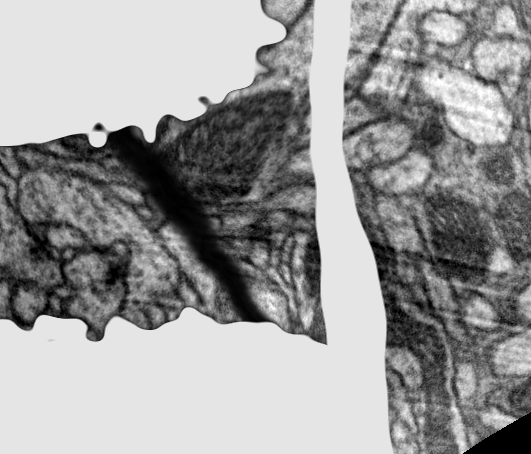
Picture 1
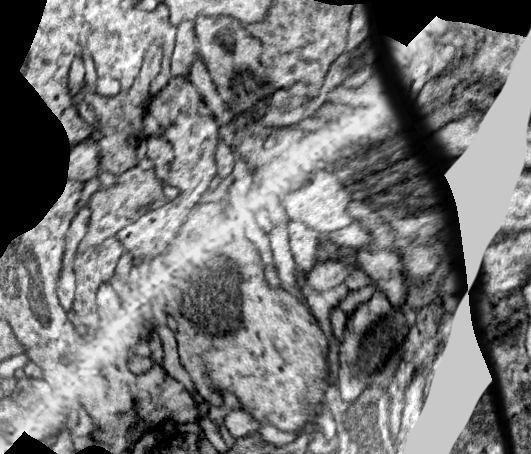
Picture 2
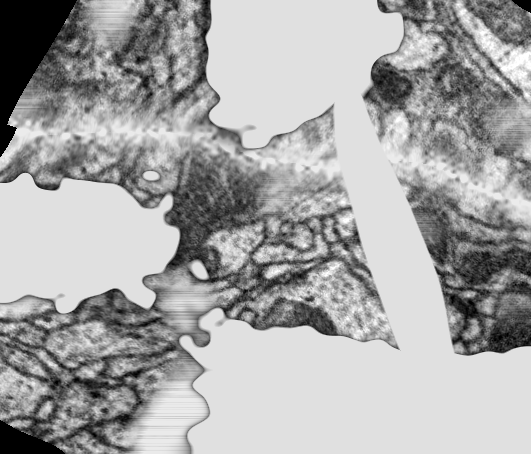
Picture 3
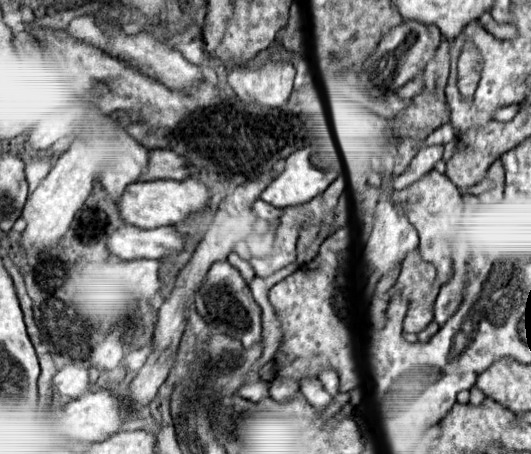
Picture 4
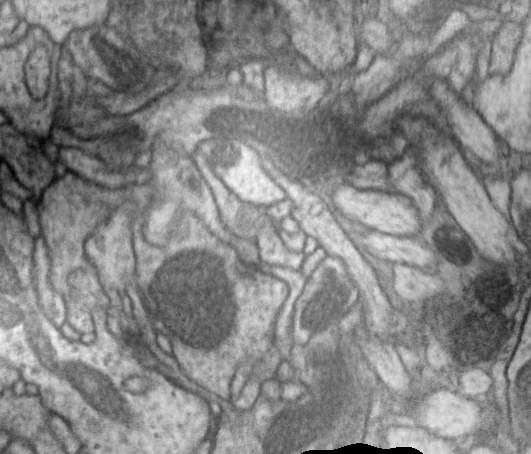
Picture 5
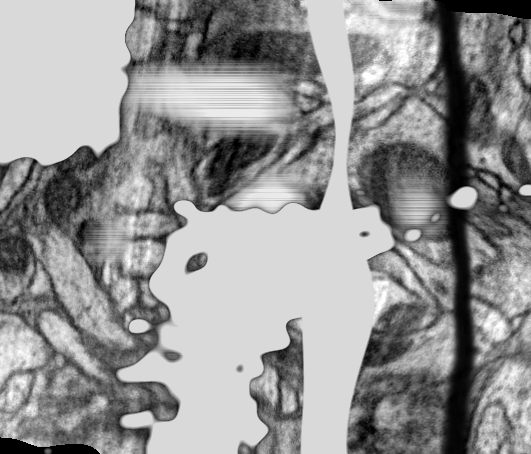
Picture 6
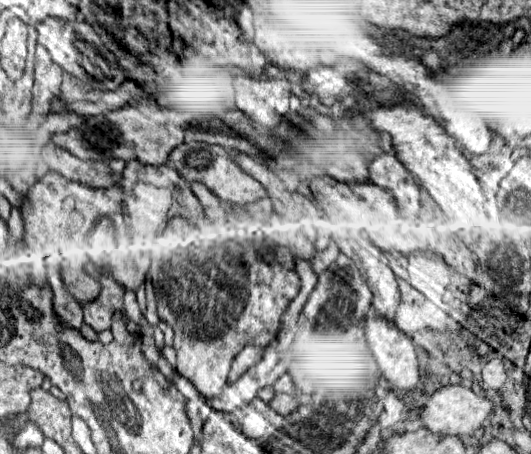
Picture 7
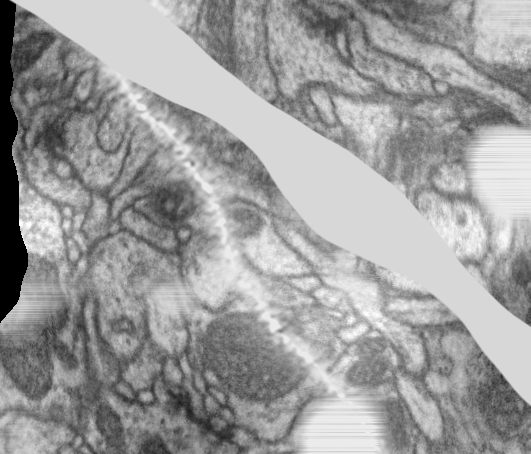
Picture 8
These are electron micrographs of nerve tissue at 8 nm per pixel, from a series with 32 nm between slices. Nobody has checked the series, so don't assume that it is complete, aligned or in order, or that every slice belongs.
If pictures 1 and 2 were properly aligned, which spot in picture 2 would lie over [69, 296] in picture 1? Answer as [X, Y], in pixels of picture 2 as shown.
[110, 188]

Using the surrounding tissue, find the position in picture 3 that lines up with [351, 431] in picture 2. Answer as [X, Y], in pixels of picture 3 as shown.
[481, 276]

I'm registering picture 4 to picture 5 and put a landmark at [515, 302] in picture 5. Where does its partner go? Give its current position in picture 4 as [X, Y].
[30, 284]

